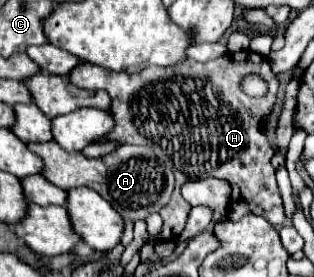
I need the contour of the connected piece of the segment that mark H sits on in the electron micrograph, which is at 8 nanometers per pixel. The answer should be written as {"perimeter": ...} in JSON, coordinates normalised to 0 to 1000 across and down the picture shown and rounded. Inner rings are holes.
{"perimeter":[[[768,181],[768,188],[729,188],[710,195],[691,217],[666,224],[621,224],[621,217],[583,217],[557,231],[551,245],[462,245],[462,260],[443,267],[398,267],[398,260],[354,260],[341,245],[303,238],[303,231],[252,231],[239,260],[220,260],[213,274],[226,303],[264,325],[334,325],[354,347],[354,419],[366,419],[366,462],[354,469],[354,491],[328,491],[328,505],[303,513],[373,513],[373,520],[481,520],[500,563],[532,563],[545,578],[545,606],[557,606],[557,686],[545,708],[545,729],[513,751],[513,787],[519,787],[519,823],[500,852],[500,866],[551,866],[576,845],[596,801],[602,773],[602,736],[576,708],[576,671],[608,643],[640,650],[653,635],[685,635],[729,650],[742,671],[742,736],[729,765],[729,794],[761,794],[768,787],[768,729],[780,722],[787,744],[799,744],[799,765],[838,773],[863,809],[895,816],[908,801],[908,765],[901,765],[901,722],[882,686],[876,657],[876,614],[863,599],[863,563],[869,563],[869,527],[850,513],[844,484],[831,477],[831,433],[857,412],[876,339],[889,318],[889,296],[876,267],[863,260],[857,217],[831,195],[812,195],[799,181]],[[818,267],[850,296],[850,339],[831,354],[799,354],[780,332],[761,325],[761,296],[793,274]]]}

